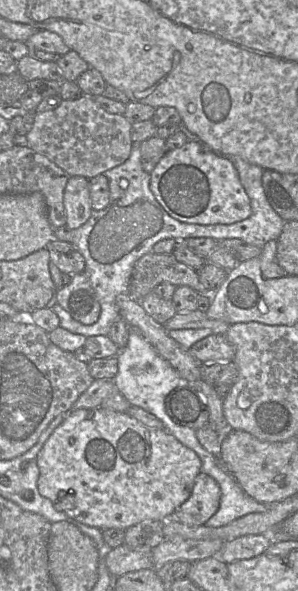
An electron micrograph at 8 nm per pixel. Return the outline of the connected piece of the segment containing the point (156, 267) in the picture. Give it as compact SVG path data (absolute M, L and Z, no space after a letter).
M152 251L135 263L127 295L141 302L162 282L169 282L176 287L189 286L197 292L206 292L200 282L198 270L178 261L173 253L157 254Z

